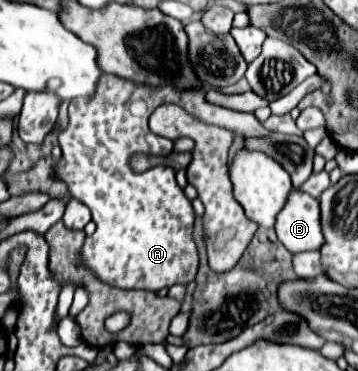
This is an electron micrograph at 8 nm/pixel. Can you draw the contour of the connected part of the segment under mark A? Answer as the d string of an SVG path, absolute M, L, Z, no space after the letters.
M104 74L100 78L100 86L96 90L96 98L92 102L84 102L84 98L76 98L70 102L70 122L60 132L60 148L62 158L56 166L56 172L66 182L72 198L84 202L90 212L92 220L96 222L96 230L92 236L86 238L82 246L82 260L84 264L94 270L102 282L108 282L118 288L126 290L162 290L174 284L190 284L196 278L198 270L198 248L194 242L194 220L196 214L192 210L192 202L186 198L184 190L178 186L174 178L174 170L168 166L156 166L142 174L134 174L128 166L128 160L136 152L144 154L170 154L174 142L162 136L156 136L148 128L150 114L162 104L178 104L184 110L190 110L192 116L206 124L216 124L228 130L236 130L240 136L256 136L268 134L262 124L256 120L254 114L234 112L222 106L208 104L204 100L204 90L188 90L188 94L180 94L170 86L164 90L152 90L150 86L134 86L134 82L124 82L124 78L116 78L114 74Z

